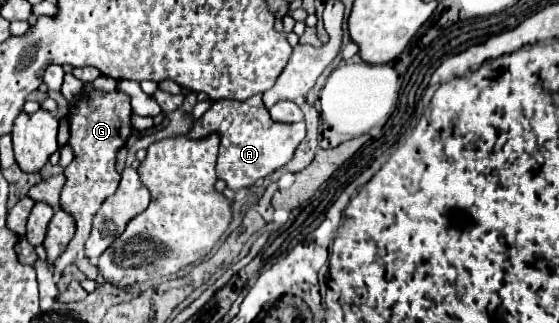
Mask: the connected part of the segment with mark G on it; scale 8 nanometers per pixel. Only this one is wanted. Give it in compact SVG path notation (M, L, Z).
M86 84L84 88L84 96L70 106L70 146L74 150L74 160L70 166L64 168L66 174L66 184L60 196L60 206L74 214L76 218L76 234L70 240L68 248L56 258L54 262L54 274L62 276L64 268L74 264L76 258L80 256L80 252L84 250L84 244L90 236L92 230L92 220L96 216L96 212L100 210L102 202L114 194L118 182L120 182L120 174L116 172L116 152L118 148L122 148L130 136L130 98L120 92L98 92L92 88L92 84Z

